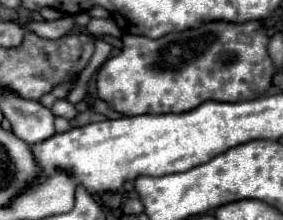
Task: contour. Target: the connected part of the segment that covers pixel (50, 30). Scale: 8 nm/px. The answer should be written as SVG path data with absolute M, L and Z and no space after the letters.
M65 16L65 18L59 18L59 20L41 20L41 22L27 22L25 28L35 32L37 36L43 36L47 40L59 40L61 36L65 36L71 28L75 26L75 20L71 16Z

